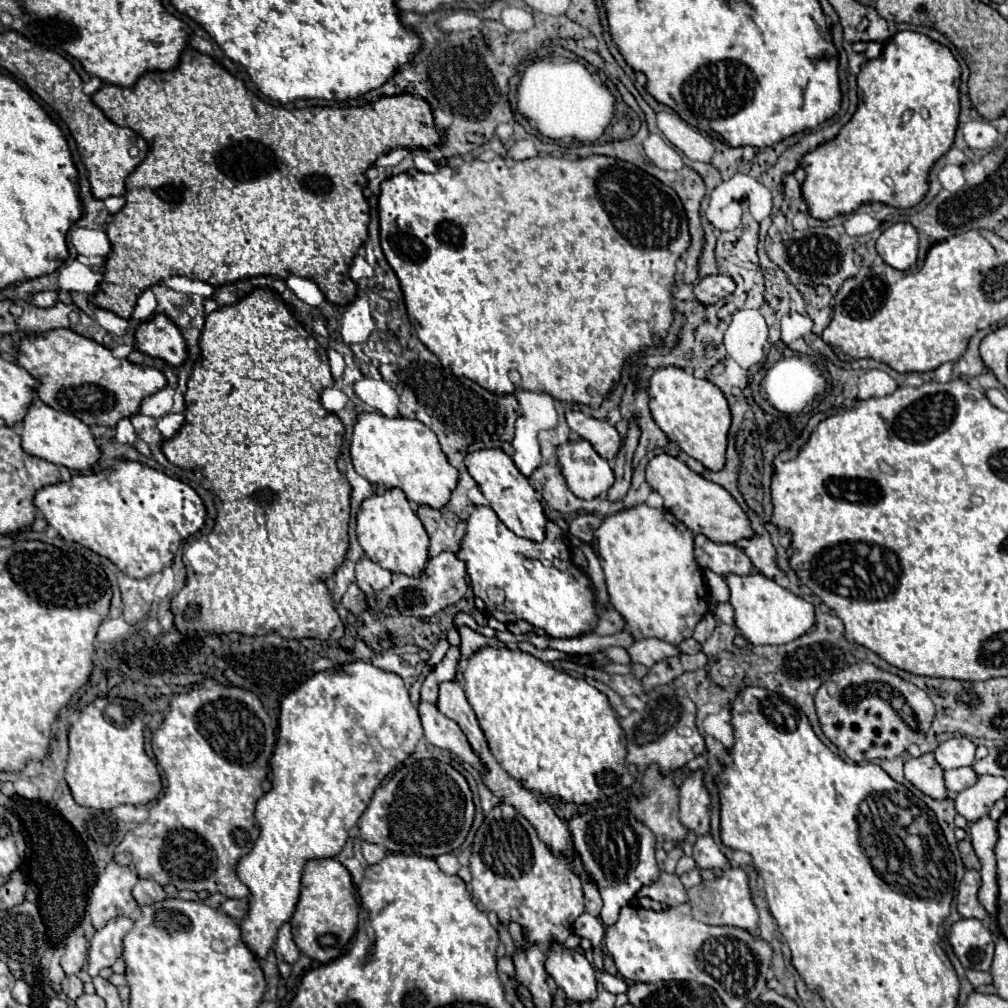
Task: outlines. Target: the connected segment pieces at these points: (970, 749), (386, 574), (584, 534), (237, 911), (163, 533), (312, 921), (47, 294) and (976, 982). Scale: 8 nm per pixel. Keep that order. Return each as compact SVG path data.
M952 737L938 745L934 751L936 763L946 771L946 769L958 769L958 767L968 767L974 761L976 745L968 737Z
M362 557L356 561L356 583L364 593L384 589L388 581L392 581L392 573L380 567L378 563L370 561L368 557Z
M578 515L576 519L572 519L570 523L570 535L578 537L580 541L586 541L590 543L592 537L594 537L594 531L596 531L596 525L600 525L600 517L596 515Z
M226 899L226 903L222 903L220 909L222 909L226 915L230 915L236 923L240 923L242 917L246 915L248 903L246 903L246 899Z
M120 459L112 467L98 473L78 473L78 477L72 477L70 481L46 485L36 491L34 505L36 509L40 509L46 521L62 535L64 541L76 541L82 547L102 557L108 557L124 575L136 579L148 577L172 565L180 543L186 537L194 535L204 525L206 517L204 503L192 487L174 477L168 477L162 471L144 467L142 463L130 459Z
M310 859L306 863L302 873L300 899L290 925L298 949L320 963L328 963L348 949L348 943L358 925L358 903L354 897L352 877L338 859Z
M40 291L32 299L36 307L52 307L56 305L56 301L58 301L58 291Z
M970 969L970 971L966 971L966 975L968 975L968 981L970 981L976 989L978 989L980 985L990 985L990 983L992 983L990 973L980 973L980 971Z

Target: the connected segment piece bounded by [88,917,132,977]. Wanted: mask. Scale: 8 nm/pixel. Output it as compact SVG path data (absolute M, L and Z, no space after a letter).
M116 917L98 929L90 941L88 951L88 975L96 977L100 969L112 967L112 963L122 957L122 939L132 929L128 917Z

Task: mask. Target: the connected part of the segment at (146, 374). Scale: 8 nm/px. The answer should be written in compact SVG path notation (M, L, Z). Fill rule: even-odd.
M54 329L42 337L24 335L16 345L16 361L40 383L34 389L40 401L82 419L86 425L114 427L116 421L138 413L144 397L166 387L166 377L158 369L116 359L104 345L70 329Z

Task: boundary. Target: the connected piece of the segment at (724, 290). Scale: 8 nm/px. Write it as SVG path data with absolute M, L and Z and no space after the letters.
M710 275L702 277L694 283L694 297L702 305L714 305L720 299L728 297L734 291L734 281L726 275Z

